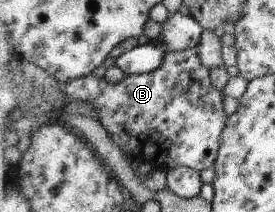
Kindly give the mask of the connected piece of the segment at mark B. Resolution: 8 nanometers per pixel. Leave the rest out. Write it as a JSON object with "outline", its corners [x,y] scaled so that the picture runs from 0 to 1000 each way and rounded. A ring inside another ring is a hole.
{"outline":[[[724,217],[633,241],[615,231],[600,302],[567,335],[527,349],[458,354],[440,387],[393,392],[393,373],[327,349],[262,382],[251,401],[225,401],[225,434],[262,472],[320,481],[356,524],[364,571],[400,623],[407,656],[455,712],[465,741],[505,755],[538,755],[571,797],[611,811],[640,792],[687,792],[742,807],[771,797],[796,745],[807,693],[811,627],[833,575],[822,533],[822,448],[800,429],[764,363],[764,321],[749,316],[731,274]]]}

